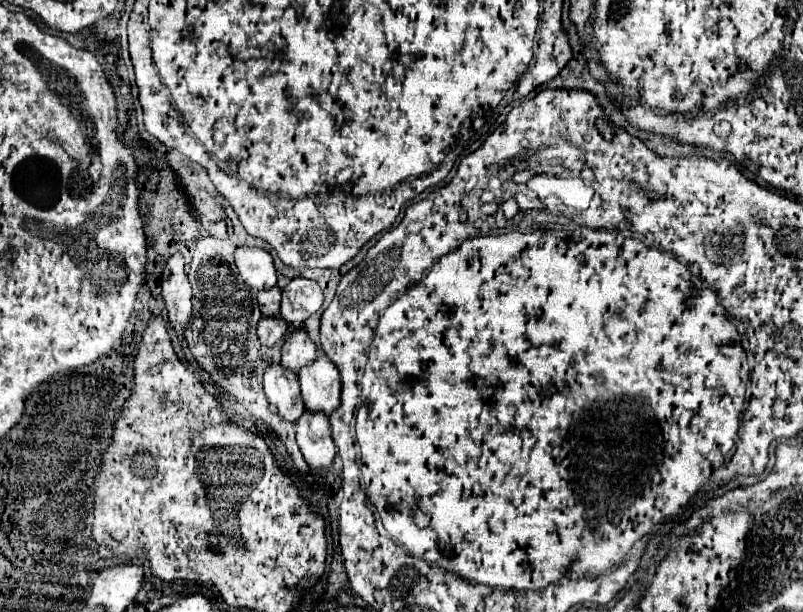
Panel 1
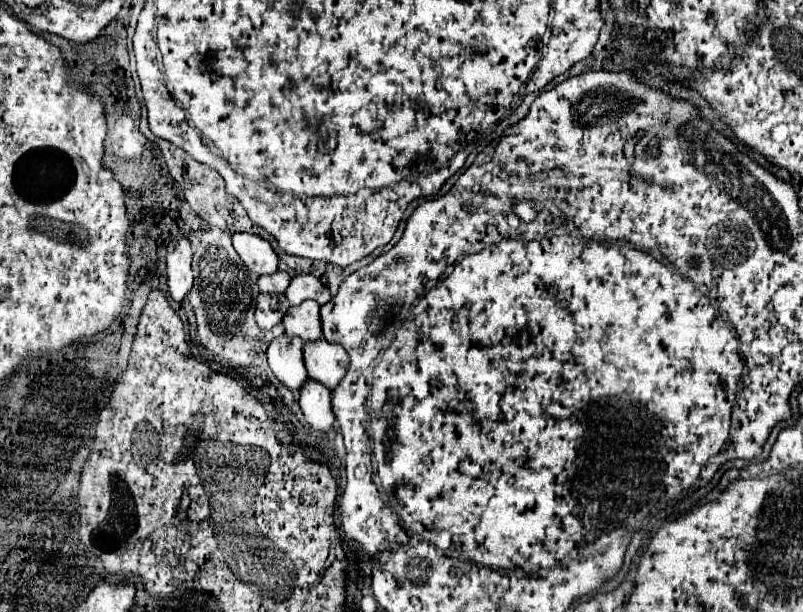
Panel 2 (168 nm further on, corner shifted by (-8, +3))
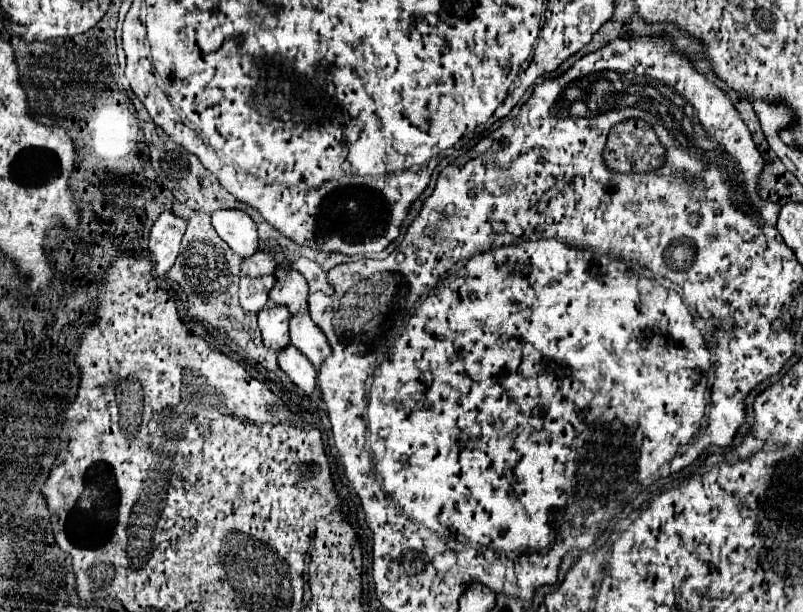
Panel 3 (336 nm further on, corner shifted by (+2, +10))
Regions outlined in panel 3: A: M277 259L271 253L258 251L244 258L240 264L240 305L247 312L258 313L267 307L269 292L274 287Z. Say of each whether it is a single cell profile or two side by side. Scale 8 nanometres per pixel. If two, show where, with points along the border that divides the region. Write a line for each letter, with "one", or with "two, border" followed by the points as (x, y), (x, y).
A: two, border (240, 275), (256, 276), (272, 275)

